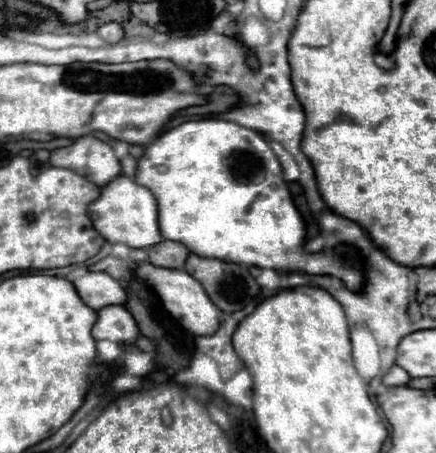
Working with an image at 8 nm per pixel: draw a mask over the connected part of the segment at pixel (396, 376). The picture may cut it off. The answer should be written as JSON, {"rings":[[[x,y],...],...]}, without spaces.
{"rings":[[[393,366],[385,376],[383,376],[383,384],[385,386],[407,386],[407,382],[411,380],[411,376],[407,372],[403,372],[403,368]]]}

